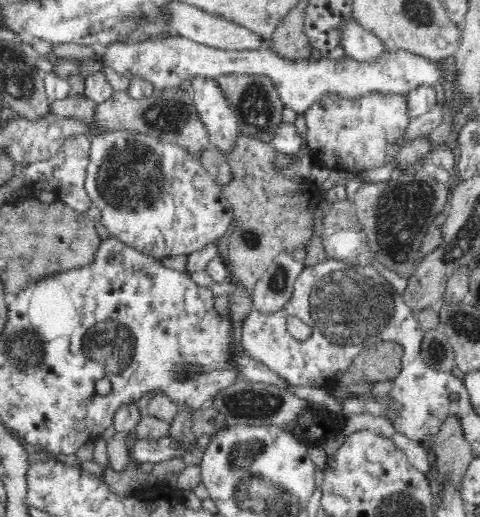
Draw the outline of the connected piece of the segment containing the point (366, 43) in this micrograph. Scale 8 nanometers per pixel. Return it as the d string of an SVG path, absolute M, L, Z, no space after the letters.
M349 20L343 28L343 47L348 56L359 62L375 62L381 54L385 54L387 48L383 41L371 32L363 28L357 21Z

